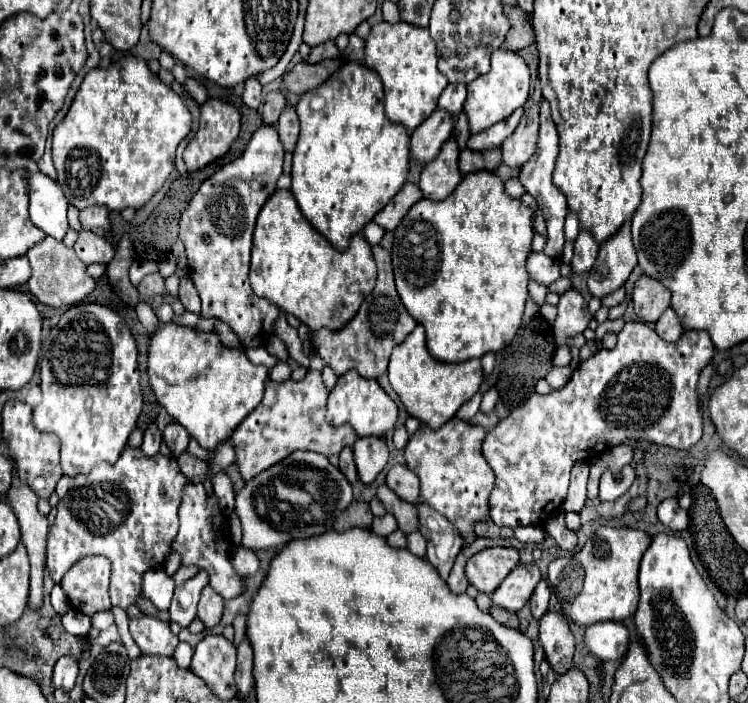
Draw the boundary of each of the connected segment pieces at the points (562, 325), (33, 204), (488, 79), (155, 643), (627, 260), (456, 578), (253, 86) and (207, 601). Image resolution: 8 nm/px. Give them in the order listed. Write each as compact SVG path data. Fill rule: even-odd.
M564 292L558 302L558 316L554 322L554 336L558 344L566 344L566 340L574 334L580 334L588 328L588 322L592 320L588 306L584 304L584 298L576 292Z
M28 172L28 192L32 224L56 240L62 240L68 230L68 202L60 186L42 172Z
M496 50L492 54L492 68L488 74L476 78L474 82L468 84L468 98L464 104L466 116L470 120L470 132L482 132L484 128L508 118L514 110L522 108L528 100L530 94L530 68L528 64L510 50Z
M142 612L140 618L130 618L130 632L144 654L172 656L180 642L178 636L170 632L168 622L162 622L148 612Z
M630 222L600 244L600 254L590 270L588 288L592 296L604 298L612 290L624 286L632 268L636 266L636 252L630 238Z
M460 554L460 556L456 558L456 564L454 564L452 572L450 572L450 578L446 580L448 586L450 586L450 590L452 590L454 594L462 594L462 592L466 592L466 588L468 588L468 578L466 578L466 574L464 574L464 566L466 566L466 558Z
M252 76L252 78L246 80L242 100L244 100L244 104L248 108L254 108L256 110L260 106L260 102L262 102L262 86L260 86L260 82L258 82L256 76Z
M204 586L198 602L198 618L204 622L206 628L212 628L220 622L224 610L224 598L212 590L212 586Z

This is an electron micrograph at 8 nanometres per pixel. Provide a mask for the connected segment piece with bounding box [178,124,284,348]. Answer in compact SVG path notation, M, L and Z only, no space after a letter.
M262 124L252 134L244 154L204 180L180 216L178 236L186 246L190 278L202 300L202 316L226 322L242 348L264 346L280 314L278 306L252 292L248 268L256 216L276 190L276 180L282 174L282 156L284 150L276 126Z

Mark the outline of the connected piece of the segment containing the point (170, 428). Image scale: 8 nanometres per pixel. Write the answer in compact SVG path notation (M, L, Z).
M174 422L174 424L166 426L166 430L164 430L164 442L170 448L172 456L180 456L182 452L186 452L186 446L188 446L190 438L188 438L188 432Z

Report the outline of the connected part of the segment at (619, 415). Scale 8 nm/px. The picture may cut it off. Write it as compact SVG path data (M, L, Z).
M628 320L624 324L624 328L618 332L618 344L616 348L612 350L606 350L606 348L600 348L592 358L588 358L586 362L580 362L580 366L576 368L576 372L572 374L570 382L560 388L560 390L552 390L548 396L540 396L540 394L532 394L526 404L518 406L516 410L512 410L504 420L500 420L494 430L490 430L482 442L482 454L486 458L486 462L490 464L494 476L496 476L496 482L494 482L494 488L490 492L490 498L488 498L488 508L490 508L490 518L496 526L508 526L508 528L518 528L518 526L530 526L536 522L536 526L540 522L546 522L550 516L556 514L556 508L560 510L566 494L568 494L568 480L570 480L570 470L576 462L588 462L588 460L594 460L598 454L602 454L604 450L610 450L622 442L630 442L630 440L650 440L650 442L656 442L656 444L666 444L666 446L672 446L672 448L692 448L700 438L702 438L702 424L700 424L700 412L698 412L698 394L696 394L696 384L698 384L698 376L702 372L704 366L708 366L712 362L712 356L714 356L714 344L708 336L708 332L700 332L700 330L692 330L692 332L684 332L680 336L678 342L674 344L668 344L664 342L662 338L658 338L658 334L646 326L644 322L634 322L634 320Z

